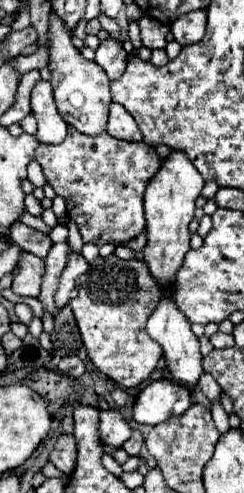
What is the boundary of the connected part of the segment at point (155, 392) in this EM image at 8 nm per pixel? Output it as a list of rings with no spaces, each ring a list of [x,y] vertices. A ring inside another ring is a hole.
[[[169,380],[151,382],[133,404],[133,420],[139,424],[161,424],[171,416],[181,416],[191,406],[191,394]]]

